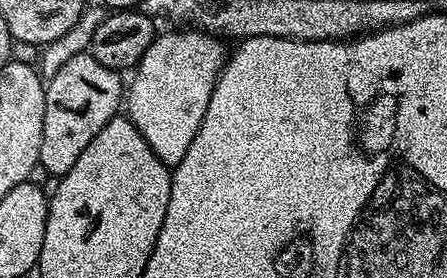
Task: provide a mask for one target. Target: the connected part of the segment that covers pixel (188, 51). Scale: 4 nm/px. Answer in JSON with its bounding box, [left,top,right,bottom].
[124,30,228,166]

